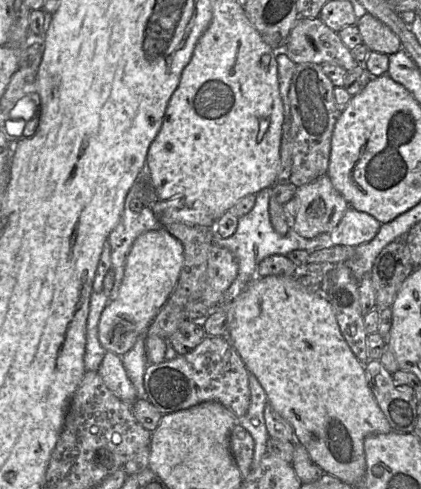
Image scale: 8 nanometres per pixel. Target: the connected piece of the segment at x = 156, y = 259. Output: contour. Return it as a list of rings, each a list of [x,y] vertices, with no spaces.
[[[163,227],[139,235],[126,258],[124,277],[116,299],[109,301],[98,323],[98,339],[106,351],[128,352],[139,336],[145,336],[159,310],[172,294],[183,265],[181,242]]]

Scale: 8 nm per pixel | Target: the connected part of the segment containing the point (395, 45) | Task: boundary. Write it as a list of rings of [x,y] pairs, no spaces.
[[[359,12],[356,26],[363,44],[371,51],[391,55],[402,48],[399,37],[387,25],[367,12]]]

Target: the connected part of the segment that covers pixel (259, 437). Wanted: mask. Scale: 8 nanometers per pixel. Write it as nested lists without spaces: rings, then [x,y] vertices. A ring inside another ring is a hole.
[[[249,372],[250,404],[247,412],[237,419],[237,423],[242,426],[254,440],[254,453],[251,463],[251,470],[255,470],[267,451],[267,432],[264,409],[268,402],[267,395],[255,375]]]

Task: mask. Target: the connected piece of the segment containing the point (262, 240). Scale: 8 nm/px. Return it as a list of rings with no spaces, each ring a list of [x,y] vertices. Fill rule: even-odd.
[[[264,188],[256,194],[256,200],[251,211],[238,219],[237,229],[228,238],[218,236],[214,231],[213,243],[227,248],[234,255],[238,263],[238,276],[235,280],[235,288],[243,288],[248,282],[257,276],[258,264],[266,257],[280,254],[287,255],[293,250],[306,250],[309,253],[315,250],[332,246],[329,234],[322,234],[312,239],[298,235],[291,228],[285,235],[275,231],[271,224],[269,214],[269,201],[272,188]]]

